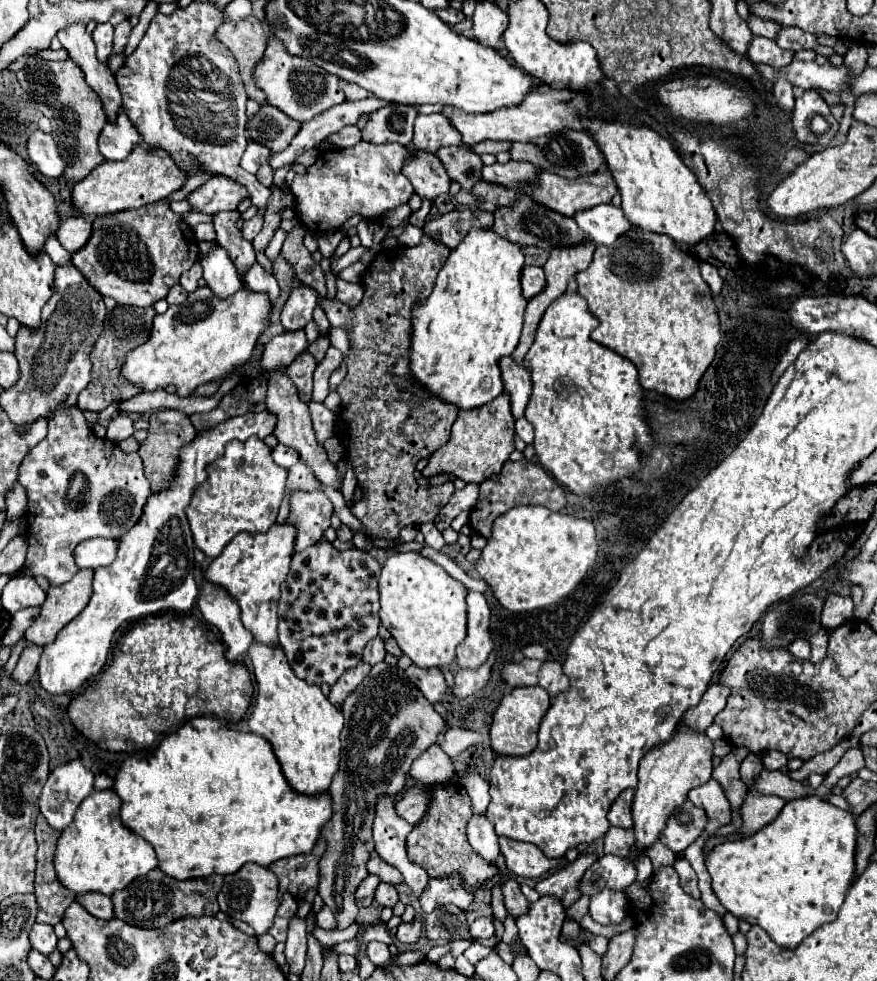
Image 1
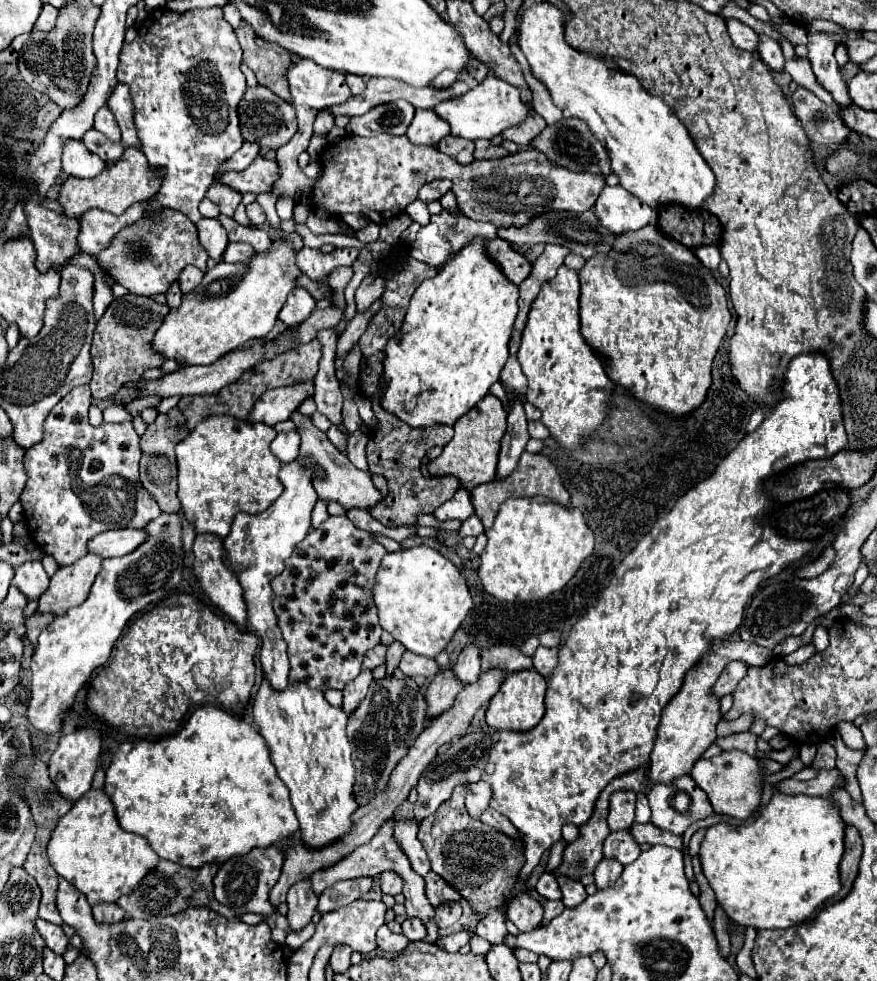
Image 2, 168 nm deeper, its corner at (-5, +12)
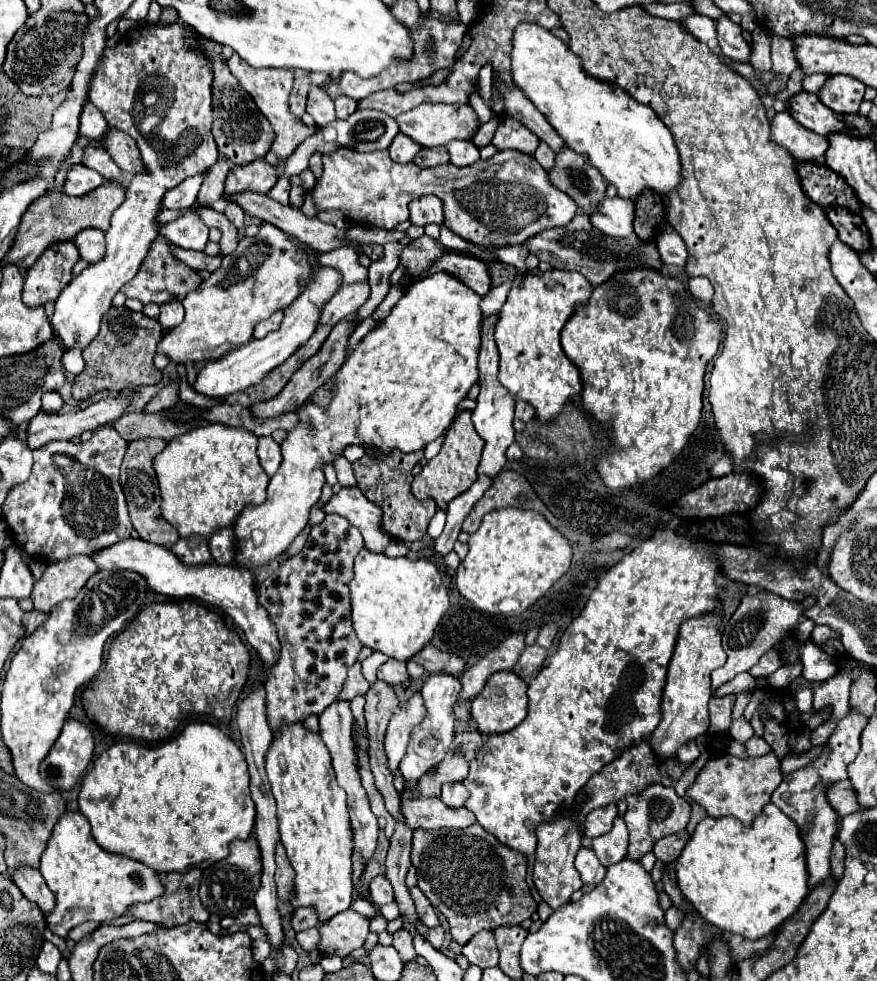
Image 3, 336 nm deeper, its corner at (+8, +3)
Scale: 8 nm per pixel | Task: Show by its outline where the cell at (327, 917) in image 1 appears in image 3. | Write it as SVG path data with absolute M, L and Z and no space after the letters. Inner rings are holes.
M352 908L336 914L320 926L320 954L346 958L366 940L370 920Z

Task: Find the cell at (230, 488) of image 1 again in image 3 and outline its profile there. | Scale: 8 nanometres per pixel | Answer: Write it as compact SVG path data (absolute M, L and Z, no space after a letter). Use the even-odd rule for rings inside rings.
M208 424L192 428L176 438L172 438L166 448L156 454L154 458L154 470L158 476L160 496L162 496L162 516L178 530L180 536L200 534L204 538L210 538L214 530L234 524L234 520L240 516L240 512L248 504L262 504L266 500L266 486L268 486L268 474L262 470L256 454L258 436L244 428L230 428L224 424Z

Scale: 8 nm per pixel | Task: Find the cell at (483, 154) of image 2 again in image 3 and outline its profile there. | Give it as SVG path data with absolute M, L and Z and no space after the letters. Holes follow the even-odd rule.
M452 140L446 150L450 154L450 162L456 166L470 166L480 158L478 148L470 140Z

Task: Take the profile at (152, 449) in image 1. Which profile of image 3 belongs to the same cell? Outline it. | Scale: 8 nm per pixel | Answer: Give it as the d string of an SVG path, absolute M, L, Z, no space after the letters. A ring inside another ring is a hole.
M142 438L142 440L134 440L128 444L126 448L126 456L122 462L122 474L120 474L120 484L122 490L126 494L126 504L128 504L128 512L130 512L130 520L134 530L140 534L142 540L152 542L152 544L160 544L170 548L176 540L178 540L178 532L174 526L170 526L162 514L160 514L160 490L158 490L158 478L156 472L152 468L152 460L158 452L162 452L166 446L164 440L160 438Z

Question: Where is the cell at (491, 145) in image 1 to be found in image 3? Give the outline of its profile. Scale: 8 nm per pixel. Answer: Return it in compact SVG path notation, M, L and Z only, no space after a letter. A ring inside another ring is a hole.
M506 116L506 118L500 120L500 124L496 128L496 134L492 138L492 144L498 150L512 148L512 150L520 150L524 154L534 154L538 144L540 144L540 140L524 124L520 124L518 120Z

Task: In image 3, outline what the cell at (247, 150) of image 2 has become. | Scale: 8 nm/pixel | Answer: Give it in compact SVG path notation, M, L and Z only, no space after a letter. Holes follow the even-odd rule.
M198 174L198 176L184 180L170 192L166 192L166 196L162 198L162 208L164 210L190 208L196 202L196 194L198 194L198 188L202 186L202 180L204 180L204 174Z

